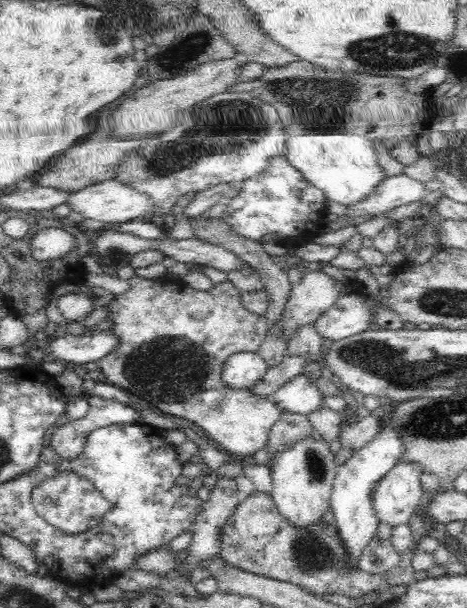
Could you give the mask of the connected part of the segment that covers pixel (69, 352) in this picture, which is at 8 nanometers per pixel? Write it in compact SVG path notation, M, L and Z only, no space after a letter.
M94 332L87 336L66 336L55 338L48 346L51 353L58 360L61 358L65 363L85 366L89 362L99 362L100 358L111 354L119 344L119 339L113 332Z

